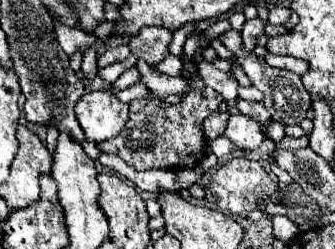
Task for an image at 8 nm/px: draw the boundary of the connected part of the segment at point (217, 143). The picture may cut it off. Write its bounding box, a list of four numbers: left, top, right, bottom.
[209,136,248,158]

